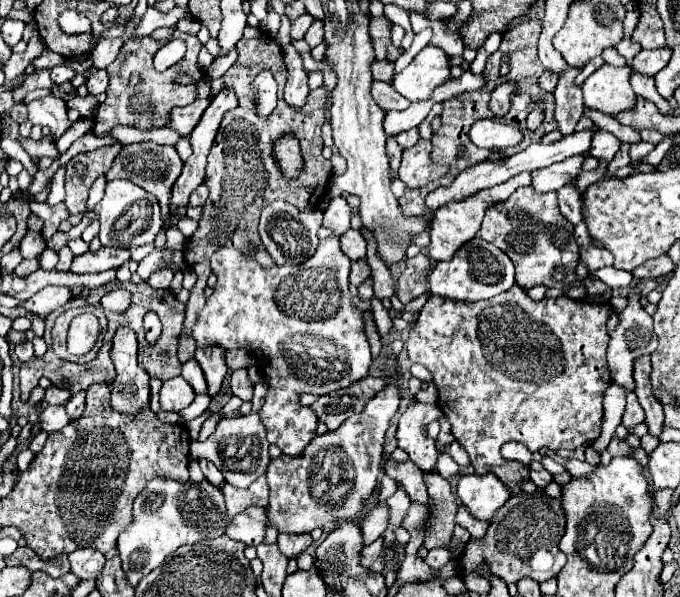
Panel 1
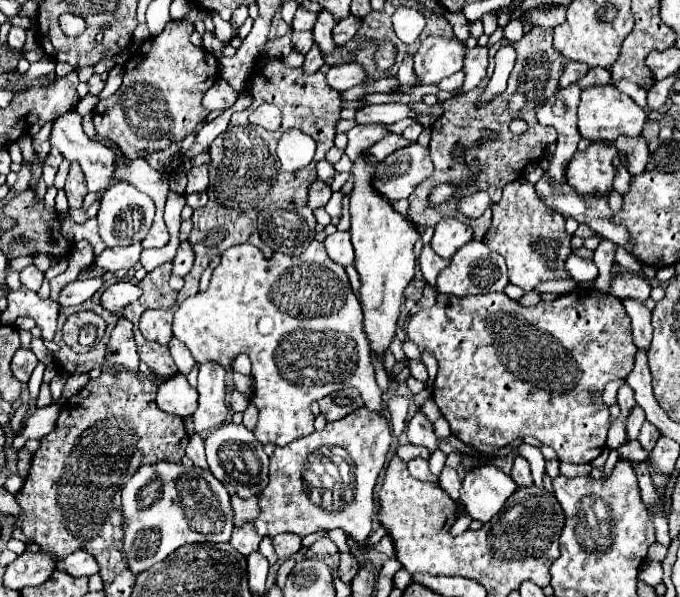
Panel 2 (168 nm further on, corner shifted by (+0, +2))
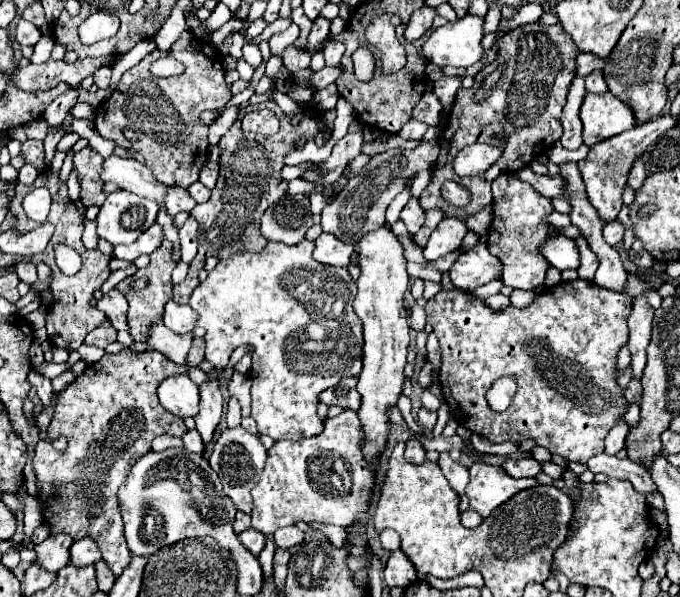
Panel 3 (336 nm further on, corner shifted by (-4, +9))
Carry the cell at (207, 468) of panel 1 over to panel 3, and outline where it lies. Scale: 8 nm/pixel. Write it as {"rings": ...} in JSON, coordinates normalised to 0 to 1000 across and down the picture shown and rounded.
{"rings":[[[278,720],[275,727],[269,727],[269,744],[272,744],[272,754],[275,757],[290,757],[290,760],[299,760],[299,740],[293,734],[293,724],[290,720]]]}

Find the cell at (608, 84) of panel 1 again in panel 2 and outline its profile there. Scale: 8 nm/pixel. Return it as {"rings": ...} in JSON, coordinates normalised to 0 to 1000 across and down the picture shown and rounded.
{"rings":[[[899,139],[893,142],[872,142],[854,152],[854,173],[851,173],[851,223],[854,229],[863,229],[869,236],[878,233],[899,233],[904,236],[910,226],[943,226],[946,206],[949,206],[951,193],[949,186],[919,156],[913,156],[910,149],[899,146]]]}

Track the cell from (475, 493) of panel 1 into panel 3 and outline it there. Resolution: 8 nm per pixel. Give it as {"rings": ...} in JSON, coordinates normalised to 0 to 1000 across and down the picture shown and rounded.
{"rings":[[[707,774],[693,777],[690,784],[693,804],[684,817],[684,827],[690,834],[690,848],[707,861],[707,868],[716,868],[722,854],[746,841],[751,831],[757,831],[763,821],[775,821],[790,814],[787,801],[766,801],[757,804],[746,794],[740,794],[737,781],[716,781]]]}

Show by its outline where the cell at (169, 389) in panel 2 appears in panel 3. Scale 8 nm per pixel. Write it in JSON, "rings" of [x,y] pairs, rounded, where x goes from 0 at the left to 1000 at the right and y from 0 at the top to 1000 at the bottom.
{"rings":[[[272,626],[243,633],[231,650],[231,663],[237,680],[263,700],[293,690],[293,647]]]}

